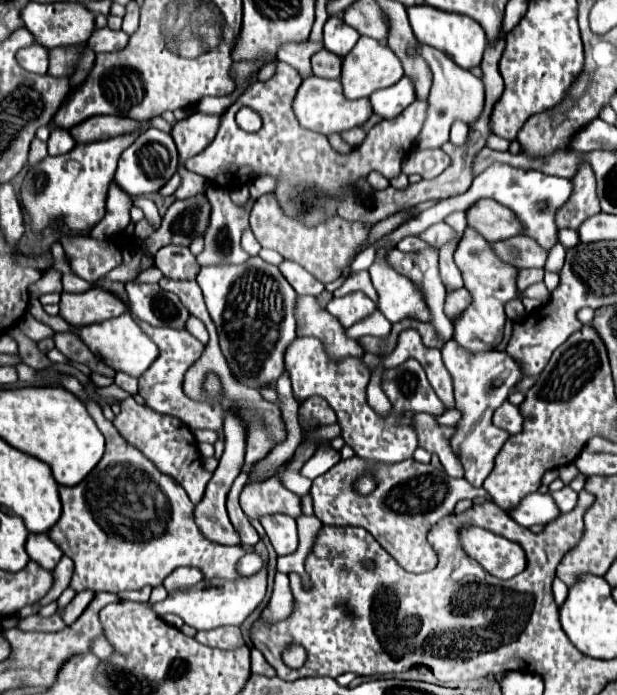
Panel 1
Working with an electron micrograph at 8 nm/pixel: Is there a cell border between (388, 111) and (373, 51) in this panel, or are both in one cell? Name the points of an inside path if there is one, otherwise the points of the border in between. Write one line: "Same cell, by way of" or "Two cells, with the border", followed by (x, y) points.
Two cells, with the border (369, 98), (378, 90), (392, 87), (404, 76)

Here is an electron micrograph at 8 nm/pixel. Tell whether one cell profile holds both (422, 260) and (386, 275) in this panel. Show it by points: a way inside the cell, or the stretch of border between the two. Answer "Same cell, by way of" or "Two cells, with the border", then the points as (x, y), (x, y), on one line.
Two cells, with the border (390, 253), (388, 262), (391, 264), (391, 267), (401, 275), (406, 275), (411, 281), (414, 281), (414, 284), (417, 284)

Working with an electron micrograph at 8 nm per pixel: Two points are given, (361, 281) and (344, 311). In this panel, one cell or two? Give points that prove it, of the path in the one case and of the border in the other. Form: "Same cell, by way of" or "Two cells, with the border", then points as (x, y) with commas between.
Two cells, with the border (331, 296), (339, 298), (355, 291), (362, 291), (371, 298), (371, 301), (377, 304)

